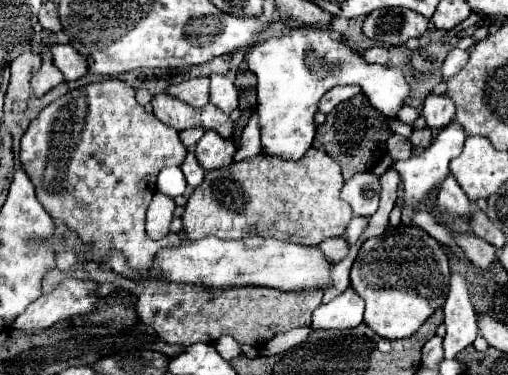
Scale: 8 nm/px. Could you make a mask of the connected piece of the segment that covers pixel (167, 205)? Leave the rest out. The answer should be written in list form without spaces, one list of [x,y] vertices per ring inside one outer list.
[[[155,192],[149,204],[149,210],[147,210],[147,234],[157,236],[157,240],[165,238],[169,234],[169,226],[171,226],[175,208],[174,199],[161,192]]]

